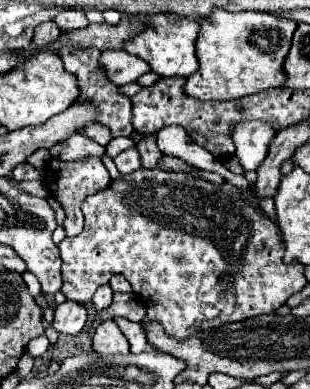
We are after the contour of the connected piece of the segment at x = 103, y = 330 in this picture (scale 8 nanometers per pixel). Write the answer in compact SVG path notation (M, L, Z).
M112 320L102 322L96 328L92 348L94 348L94 352L98 356L104 356L104 354L122 354L122 356L126 356L126 354L130 354L128 340L124 338L124 334L120 332L120 328Z

